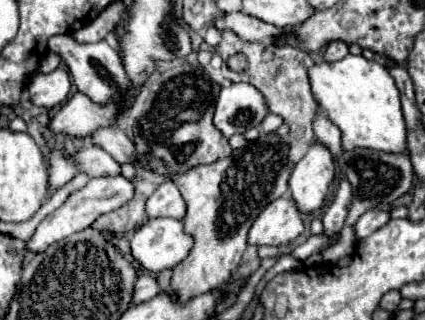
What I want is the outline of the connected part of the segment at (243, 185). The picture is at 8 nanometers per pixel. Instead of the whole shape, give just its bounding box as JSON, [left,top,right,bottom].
[89,127,293,301]

